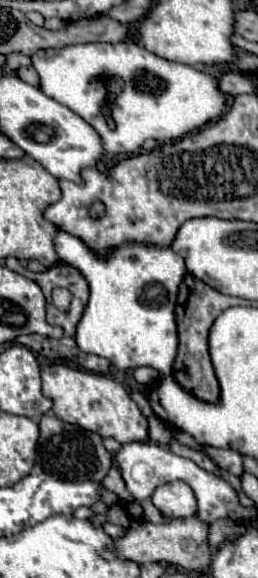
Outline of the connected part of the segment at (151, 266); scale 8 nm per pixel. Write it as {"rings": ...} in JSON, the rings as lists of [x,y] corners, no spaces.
{"rings":[[[59,232],[55,238],[59,258],[75,266],[89,284],[89,304],[77,324],[77,346],[83,352],[111,360],[119,370],[149,366],[169,376],[177,354],[175,300],[187,272],[185,260],[171,248],[145,242],[123,242],[107,256],[97,256],[77,236]]]}

